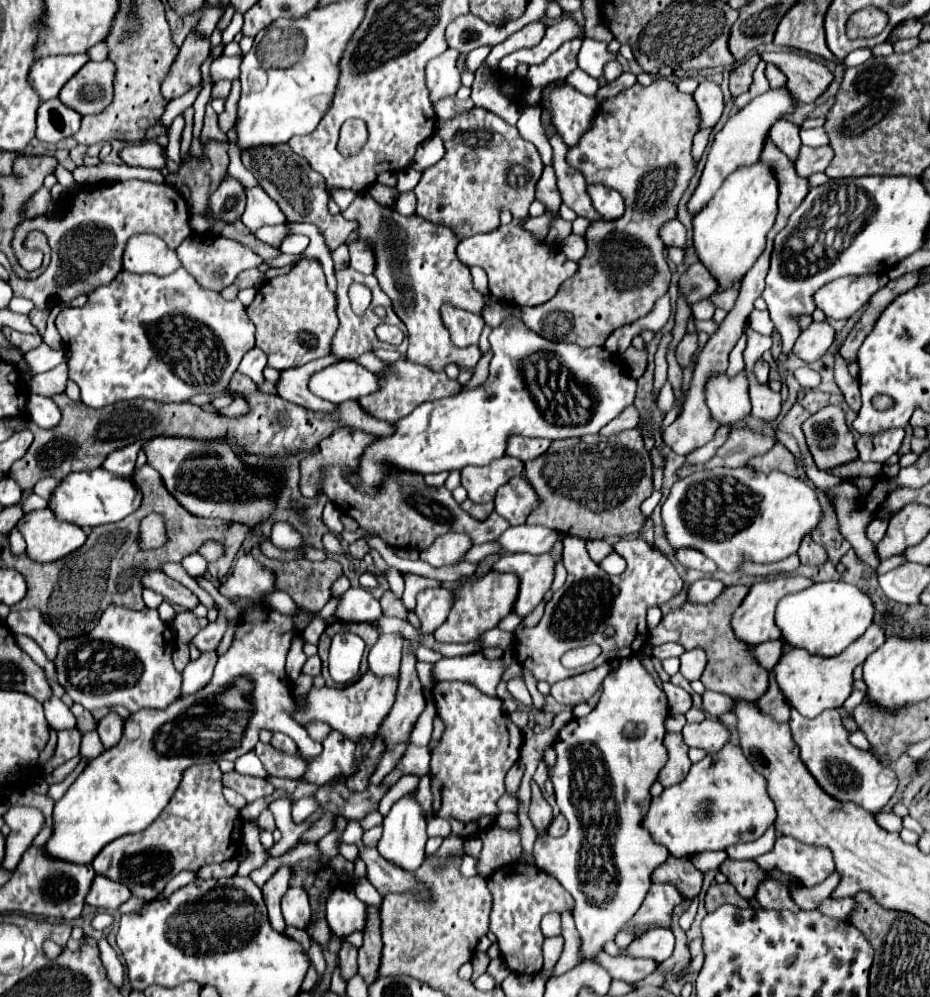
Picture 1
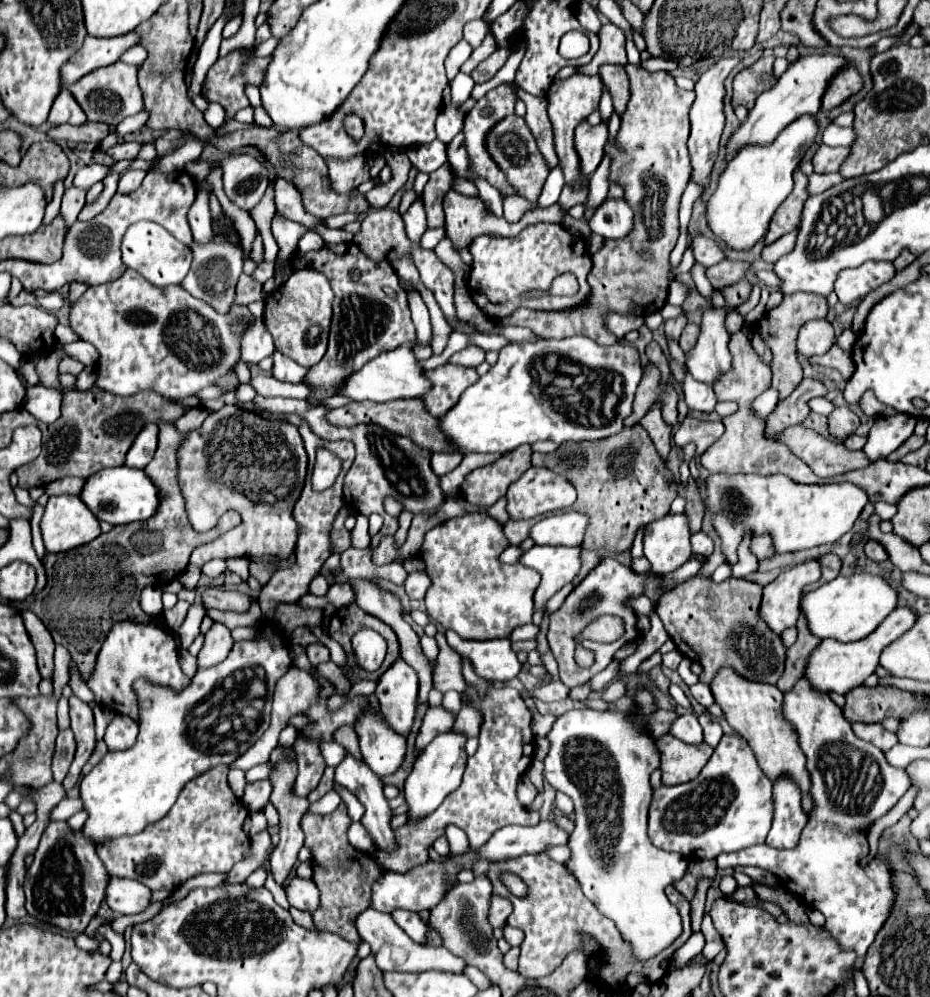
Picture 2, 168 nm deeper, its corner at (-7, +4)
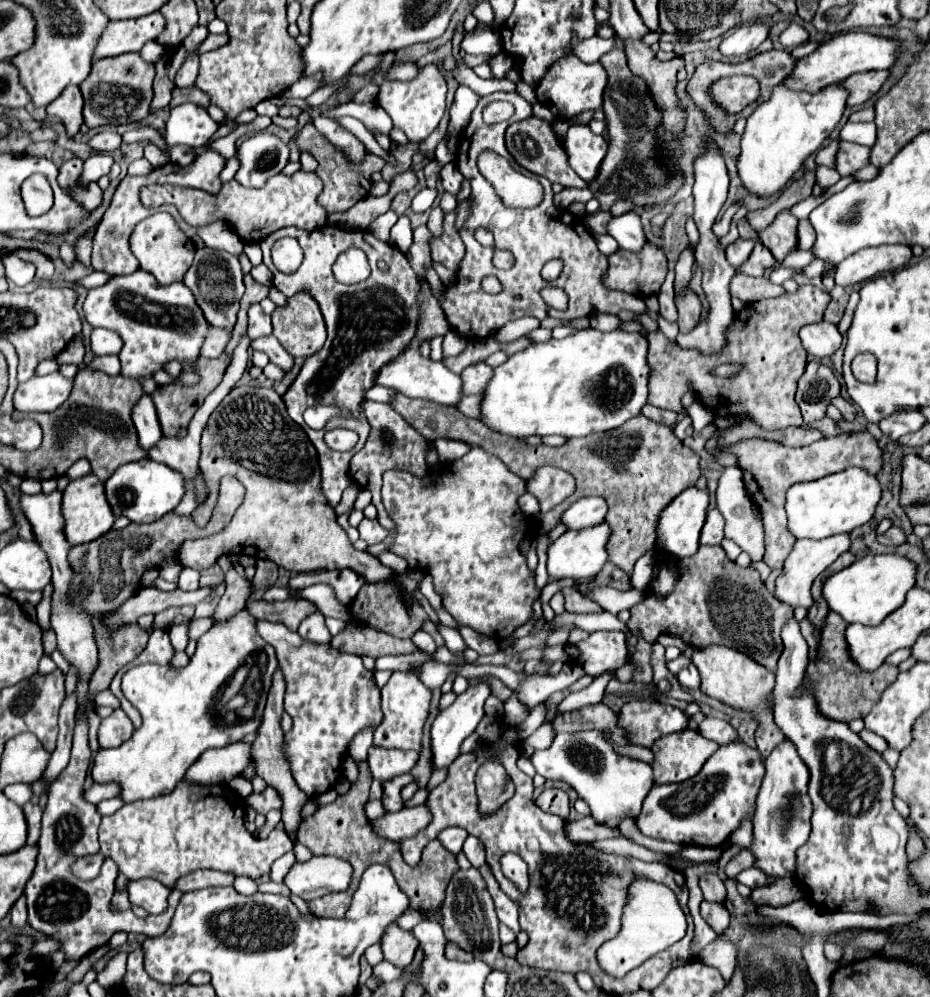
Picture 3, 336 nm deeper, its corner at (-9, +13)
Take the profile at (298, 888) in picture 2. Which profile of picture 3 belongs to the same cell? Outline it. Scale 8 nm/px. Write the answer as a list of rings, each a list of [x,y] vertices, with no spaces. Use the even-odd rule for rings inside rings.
[[[312,856],[308,862],[296,862],[284,878],[284,884],[292,894],[306,902],[342,892],[352,878],[352,866],[336,856]]]

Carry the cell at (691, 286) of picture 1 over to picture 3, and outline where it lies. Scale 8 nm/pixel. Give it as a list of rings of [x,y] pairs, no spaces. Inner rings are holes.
[[[758,240],[756,246],[754,246],[752,256],[746,260],[744,268],[738,268],[738,270],[744,272],[744,274],[748,274],[748,276],[764,276],[766,270],[774,270],[774,264],[776,264],[774,256],[772,256],[770,250]]]

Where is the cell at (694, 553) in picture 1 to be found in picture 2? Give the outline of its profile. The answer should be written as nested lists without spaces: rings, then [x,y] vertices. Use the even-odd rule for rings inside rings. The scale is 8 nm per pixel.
[[[702,531],[694,533],[690,541],[692,541],[692,553],[694,555],[706,555],[708,557],[712,553],[712,549],[714,549],[712,539],[706,533],[702,533]]]

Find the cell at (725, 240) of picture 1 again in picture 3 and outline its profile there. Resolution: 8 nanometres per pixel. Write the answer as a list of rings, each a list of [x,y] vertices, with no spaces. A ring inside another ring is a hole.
[[[784,82],[776,84],[772,96],[760,102],[746,120],[742,136],[742,154],[738,158],[738,172],[744,188],[758,196],[770,196],[780,192],[804,164],[804,160],[816,152],[822,142],[832,134],[840,122],[848,100],[848,90],[842,82],[830,84],[818,92],[796,92]]]

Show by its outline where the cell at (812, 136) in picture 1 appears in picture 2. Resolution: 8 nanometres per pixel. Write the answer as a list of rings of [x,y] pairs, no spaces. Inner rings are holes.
[[[830,123],[822,133],[822,143],[830,147],[838,147],[838,145],[850,147],[854,143],[854,131],[850,127],[838,127]]]

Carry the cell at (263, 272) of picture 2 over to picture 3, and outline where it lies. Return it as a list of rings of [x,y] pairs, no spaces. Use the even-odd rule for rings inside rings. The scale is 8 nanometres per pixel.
[[[264,264],[254,266],[250,274],[252,274],[252,278],[254,278],[256,282],[260,282],[260,284],[266,284],[266,286],[270,286],[270,284],[272,284],[272,272],[270,272]]]

